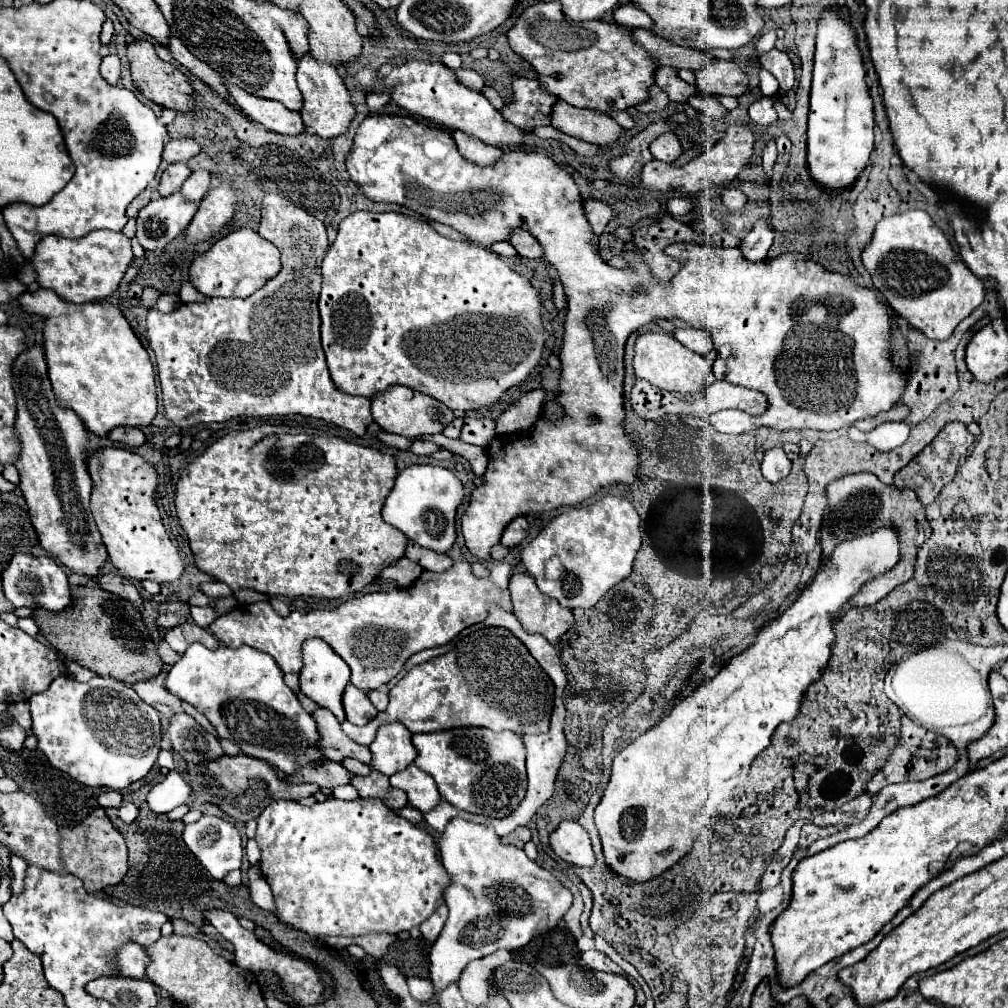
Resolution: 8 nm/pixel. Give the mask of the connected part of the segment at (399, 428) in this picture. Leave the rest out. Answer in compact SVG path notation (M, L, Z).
M402 385L388 387L386 391L380 391L372 397L372 417L384 431L396 433L396 435L402 435L402 437L410 437L410 439L442 433L442 429L456 419L454 411L448 409L438 399L428 397L424 393L418 393L414 389L402 387Z

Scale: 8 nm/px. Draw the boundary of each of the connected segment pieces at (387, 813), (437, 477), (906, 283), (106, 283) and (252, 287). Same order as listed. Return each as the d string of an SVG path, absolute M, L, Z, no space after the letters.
M328 797L324 803L316 803L312 807L300 805L298 801L284 801L276 799L272 801L262 815L258 817L258 831L256 831L256 841L262 849L262 859L260 859L260 871L264 879L268 881L274 901L278 907L278 919L292 925L294 929L300 929L312 937L316 935L342 935L342 937L362 937L368 933L390 933L396 935L400 931L410 931L412 927L420 925L432 911L436 909L434 905L442 899L444 887L450 883L448 873L440 865L436 857L436 845L430 833L426 833L422 827L416 827L408 823L406 819L400 819L392 809L384 807L384 803L378 803L376 799L356 799L356 801L340 801L334 797Z
M414 464L406 467L398 477L396 483L386 497L384 509L382 509L382 519L402 531L410 541L418 543L424 549L432 549L436 553L446 553L454 541L456 541L456 509L464 501L464 485L460 479L449 469L432 464Z
M906 211L882 219L876 225L872 241L862 251L862 261L872 275L874 287L884 295L886 303L898 311L912 327L920 329L930 339L948 339L962 319L966 319L984 301L984 279L976 277L952 249L942 229L926 211Z
M92 231L80 239L44 235L38 241L36 251L28 259L28 263L36 271L38 275L36 283L42 289L50 289L60 299L70 303L90 303L90 301L104 301L108 295L112 295L118 289L132 259L134 255L130 239L124 233Z
M238 229L222 237L212 245L210 251L196 257L190 265L192 285L208 297L250 297L264 283L274 279L280 273L280 251L270 241L262 239L252 229Z

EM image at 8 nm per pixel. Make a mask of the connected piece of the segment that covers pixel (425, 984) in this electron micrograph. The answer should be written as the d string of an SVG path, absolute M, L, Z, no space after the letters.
M410 977L408 979L408 987L410 987L410 995L416 999L416 1001L428 1001L432 995L434 995L434 987L428 979L416 979L416 977Z

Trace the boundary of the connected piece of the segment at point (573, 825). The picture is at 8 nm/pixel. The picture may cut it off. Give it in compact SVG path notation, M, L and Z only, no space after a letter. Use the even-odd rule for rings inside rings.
M562 821L550 833L550 847L562 861L570 865L592 867L596 863L590 835L578 821Z

